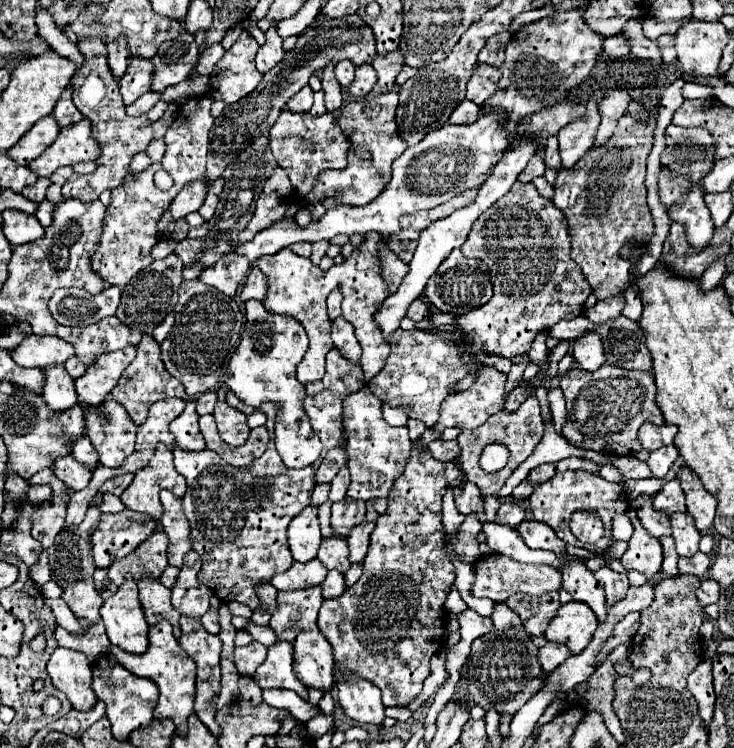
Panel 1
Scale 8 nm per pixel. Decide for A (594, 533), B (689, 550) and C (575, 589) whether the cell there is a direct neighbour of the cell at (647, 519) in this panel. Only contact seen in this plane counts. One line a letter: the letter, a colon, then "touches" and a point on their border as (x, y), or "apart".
A: apart
B: touches (669, 524)
C: apart

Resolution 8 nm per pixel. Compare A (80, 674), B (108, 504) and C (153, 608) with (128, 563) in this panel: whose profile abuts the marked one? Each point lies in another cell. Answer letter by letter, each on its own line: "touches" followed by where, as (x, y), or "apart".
A: apart
B: apart
C: touches (148, 577)

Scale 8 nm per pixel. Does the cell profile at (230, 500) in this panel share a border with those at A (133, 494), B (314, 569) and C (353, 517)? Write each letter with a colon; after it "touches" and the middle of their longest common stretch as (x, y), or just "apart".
A: touches (179, 472)
B: touches (281, 572)
C: apart

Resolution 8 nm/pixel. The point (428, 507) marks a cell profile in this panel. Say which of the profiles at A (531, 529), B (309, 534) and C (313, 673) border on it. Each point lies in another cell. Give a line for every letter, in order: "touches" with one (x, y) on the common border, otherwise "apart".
A: apart
B: apart
C: touches (326, 640)

